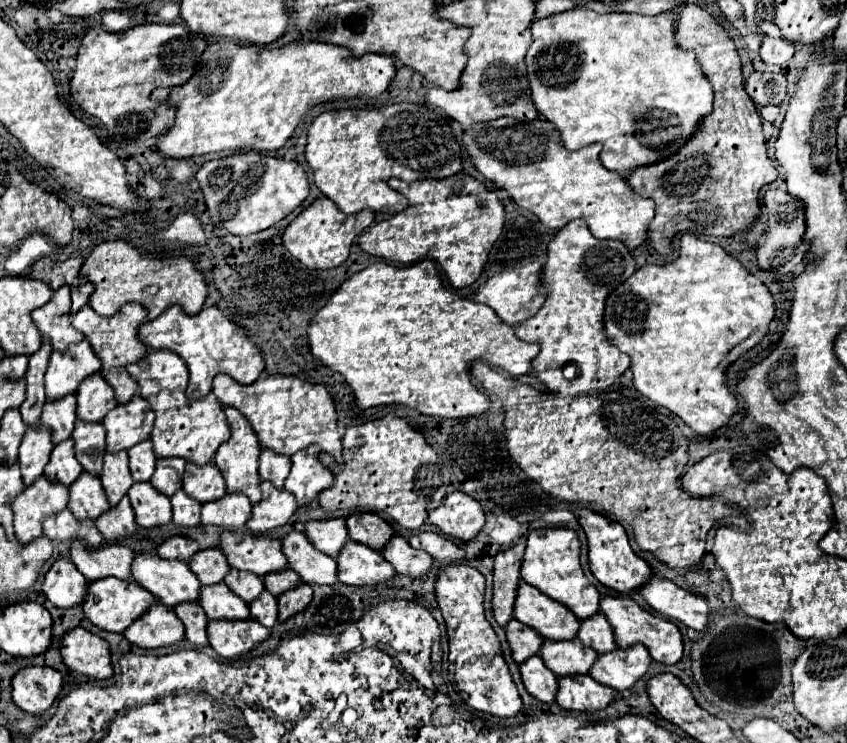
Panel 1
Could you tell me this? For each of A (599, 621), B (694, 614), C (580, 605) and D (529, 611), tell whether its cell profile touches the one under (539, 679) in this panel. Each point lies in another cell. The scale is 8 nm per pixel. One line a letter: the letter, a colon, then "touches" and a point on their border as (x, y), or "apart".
A: apart
B: apart
C: apart
D: apart

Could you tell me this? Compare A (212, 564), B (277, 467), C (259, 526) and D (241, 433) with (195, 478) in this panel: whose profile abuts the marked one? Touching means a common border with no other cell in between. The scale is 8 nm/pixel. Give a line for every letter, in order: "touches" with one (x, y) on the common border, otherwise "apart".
A: apart
B: apart
C: apart
D: touches (221, 473)

